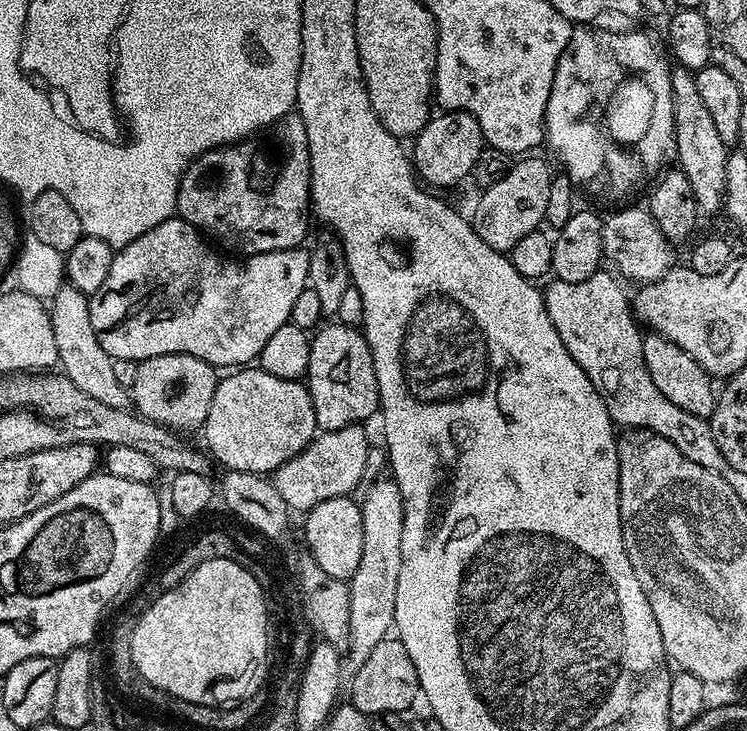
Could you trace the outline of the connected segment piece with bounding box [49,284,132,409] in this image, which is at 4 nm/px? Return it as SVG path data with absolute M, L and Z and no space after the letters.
M64 284L51 300L49 312L63 375L70 378L78 390L89 394L90 398L95 398L98 402L115 409L129 409L132 404L131 393L117 381L113 366L114 359L102 350L102 344L94 334L87 293L78 291L72 285Z

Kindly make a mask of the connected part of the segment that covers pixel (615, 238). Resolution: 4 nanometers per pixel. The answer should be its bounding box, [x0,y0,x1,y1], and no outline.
[602,206,677,285]

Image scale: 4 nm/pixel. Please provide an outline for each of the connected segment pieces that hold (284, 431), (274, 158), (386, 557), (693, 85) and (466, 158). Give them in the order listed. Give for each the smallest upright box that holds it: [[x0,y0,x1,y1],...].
[[202,366,317,474],[176,114,312,257],[346,478,404,670],[672,68,729,213],[410,110,486,189]]

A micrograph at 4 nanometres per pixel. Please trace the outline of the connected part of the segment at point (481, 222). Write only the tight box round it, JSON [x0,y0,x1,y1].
[470,154,554,254]

